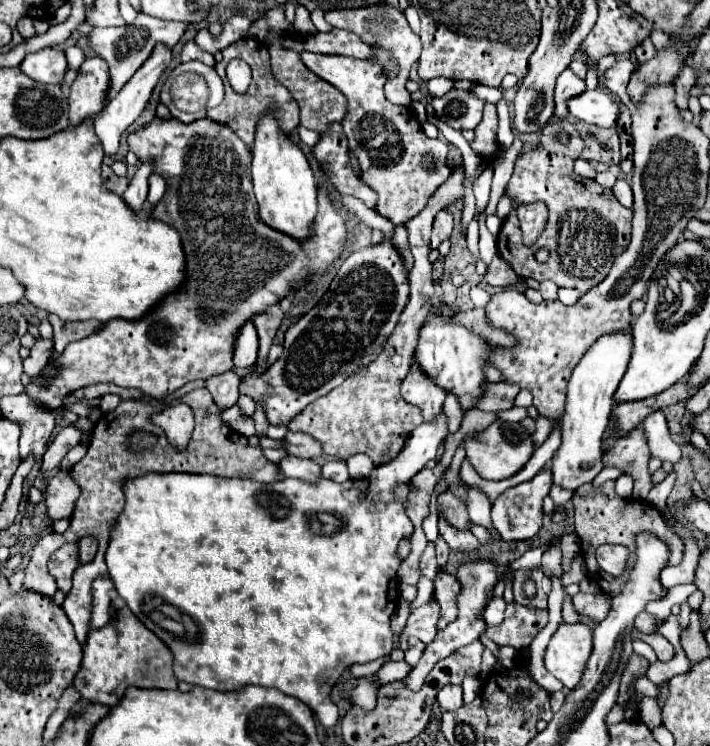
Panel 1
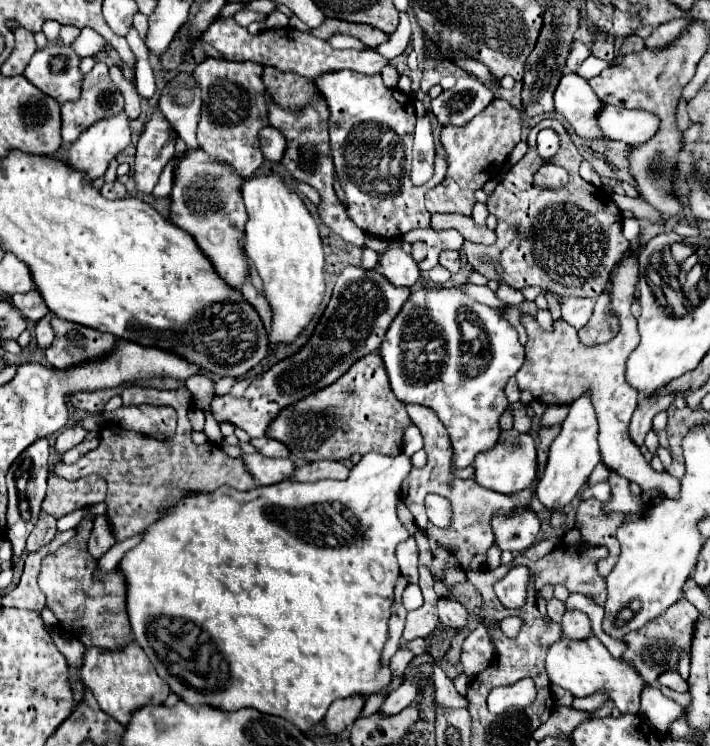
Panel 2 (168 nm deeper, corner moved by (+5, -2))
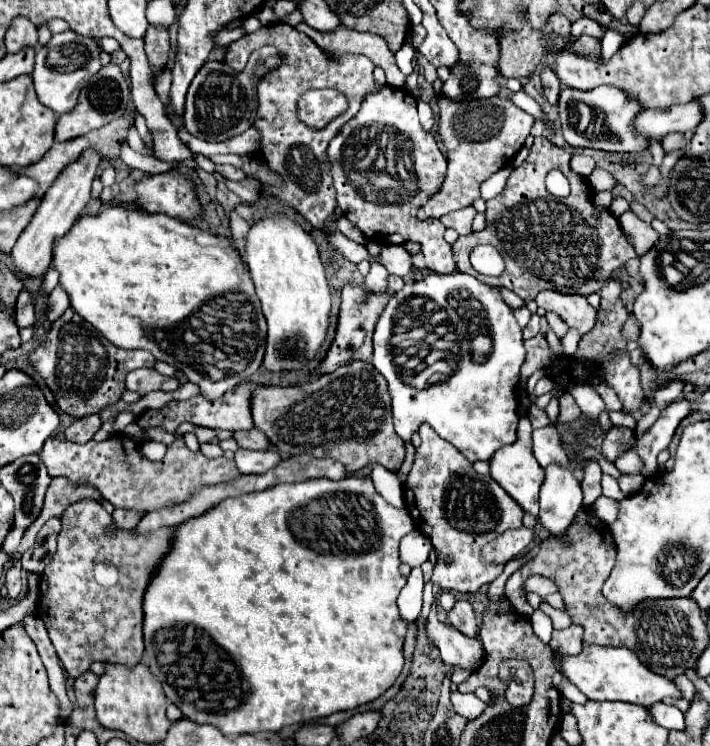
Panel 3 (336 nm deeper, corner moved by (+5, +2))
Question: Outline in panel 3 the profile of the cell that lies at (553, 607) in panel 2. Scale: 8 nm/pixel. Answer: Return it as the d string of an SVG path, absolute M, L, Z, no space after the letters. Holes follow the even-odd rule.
M541 602L541 606L539 606L547 616L551 616L551 620L553 620L553 626L555 628L567 628L567 626L571 626L573 622L569 620L569 614L567 612L563 612L563 610L555 610L553 606L549 606L547 602Z

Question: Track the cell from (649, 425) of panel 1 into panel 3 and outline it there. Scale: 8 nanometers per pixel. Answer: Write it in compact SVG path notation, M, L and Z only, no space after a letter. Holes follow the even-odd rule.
M669 382L669 384L661 386L661 388L655 392L653 404L655 404L657 408L663 410L663 408L669 406L675 398L681 396L681 390L683 390L683 382Z

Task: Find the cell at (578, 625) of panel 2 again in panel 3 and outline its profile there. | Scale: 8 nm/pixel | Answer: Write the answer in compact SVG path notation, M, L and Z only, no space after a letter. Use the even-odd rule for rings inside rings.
M573 624L565 630L553 630L553 638L549 644L557 656L579 654L583 648L583 628Z

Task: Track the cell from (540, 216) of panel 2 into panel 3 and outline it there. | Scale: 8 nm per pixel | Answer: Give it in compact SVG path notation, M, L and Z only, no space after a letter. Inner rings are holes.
M537 136L527 160L521 166L513 168L503 192L499 196L487 200L487 212L485 212L487 228L483 232L475 232L471 236L459 236L457 242L453 244L457 270L467 272L467 274L473 272L473 276L485 284L505 286L505 288L513 290L517 296L521 296L523 300L533 300L535 294L541 290L557 290L561 294L589 296L593 292L599 292L603 288L603 284L615 274L615 270L619 270L627 260L637 256L633 246L625 240L617 218L607 208L595 210L593 192L591 192L587 180L571 170L569 160L571 160L571 154L565 148L555 146L549 138ZM553 168L561 170L571 182L571 194L567 198L555 198L545 188L545 176ZM477 244L491 244L501 252L501 256L505 260L505 272L501 276L497 276L497 278L483 276L473 270L473 266L469 264L469 252Z

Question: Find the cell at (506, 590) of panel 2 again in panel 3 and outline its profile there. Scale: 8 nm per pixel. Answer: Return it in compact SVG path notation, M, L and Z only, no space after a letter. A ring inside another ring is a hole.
M421 424L419 436L421 436L421 446L417 448L415 462L407 476L403 492L405 492L405 508L411 514L415 528L419 532L423 532L431 540L433 548L439 552L431 582L433 582L433 586L437 586L441 590L477 592L481 586L499 578L505 568L505 566L481 564L483 546L489 544L489 540L497 538L497 534L499 534L497 530L509 530L513 526L523 526L523 508L503 488L499 488L499 484L491 476L477 474L473 470L471 462L465 460L465 456L461 456L461 452L457 448L453 448L453 444L449 444L447 440L441 440L441 436L437 436L437 432L433 432L433 428L429 428L427 424Z

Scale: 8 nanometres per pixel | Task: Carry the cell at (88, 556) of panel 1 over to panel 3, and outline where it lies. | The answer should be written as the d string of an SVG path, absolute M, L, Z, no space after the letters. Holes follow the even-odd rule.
M115 508L113 514L113 524L115 528L121 528L121 530L131 530L133 526L137 526L137 522L141 520L141 514L137 512L129 512L129 510L121 510L121 508Z

